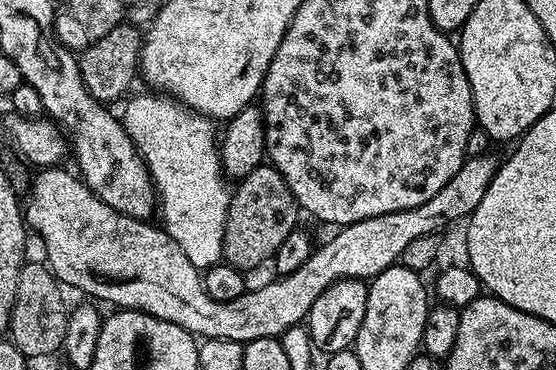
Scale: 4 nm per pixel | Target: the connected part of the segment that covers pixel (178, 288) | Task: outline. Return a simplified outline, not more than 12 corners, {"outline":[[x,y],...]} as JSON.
{"outline":[[498,161],[337,228],[285,277],[210,299],[159,224],[40,169],[22,212],[61,286],[200,339],[280,337],[330,283],[463,222]]}

